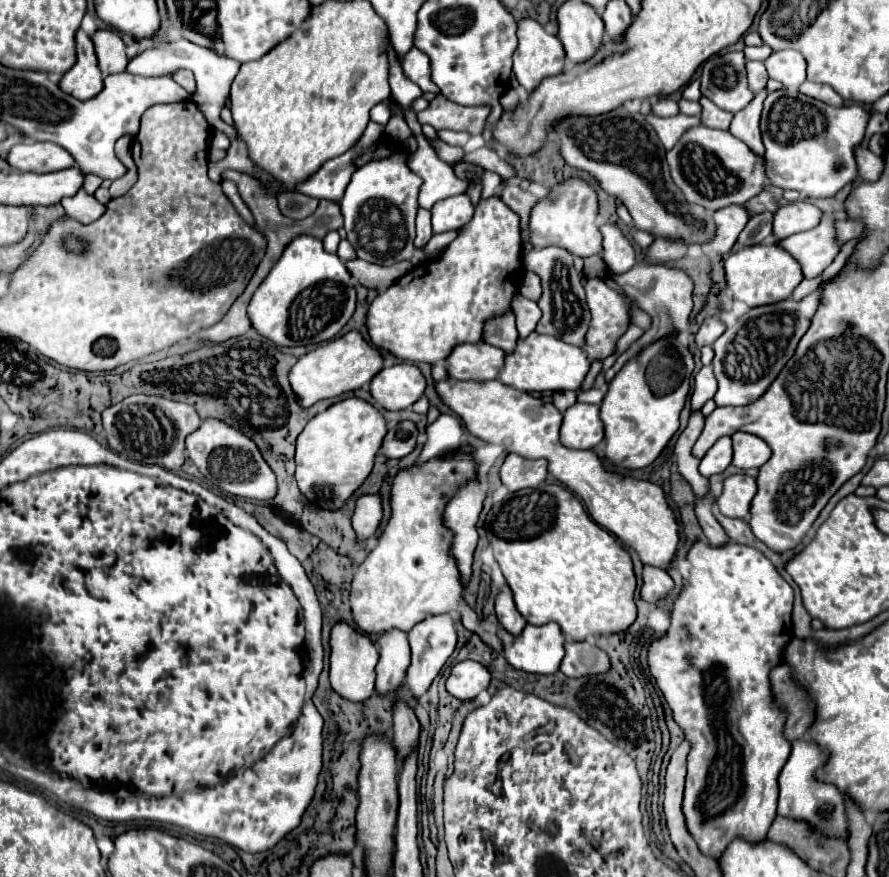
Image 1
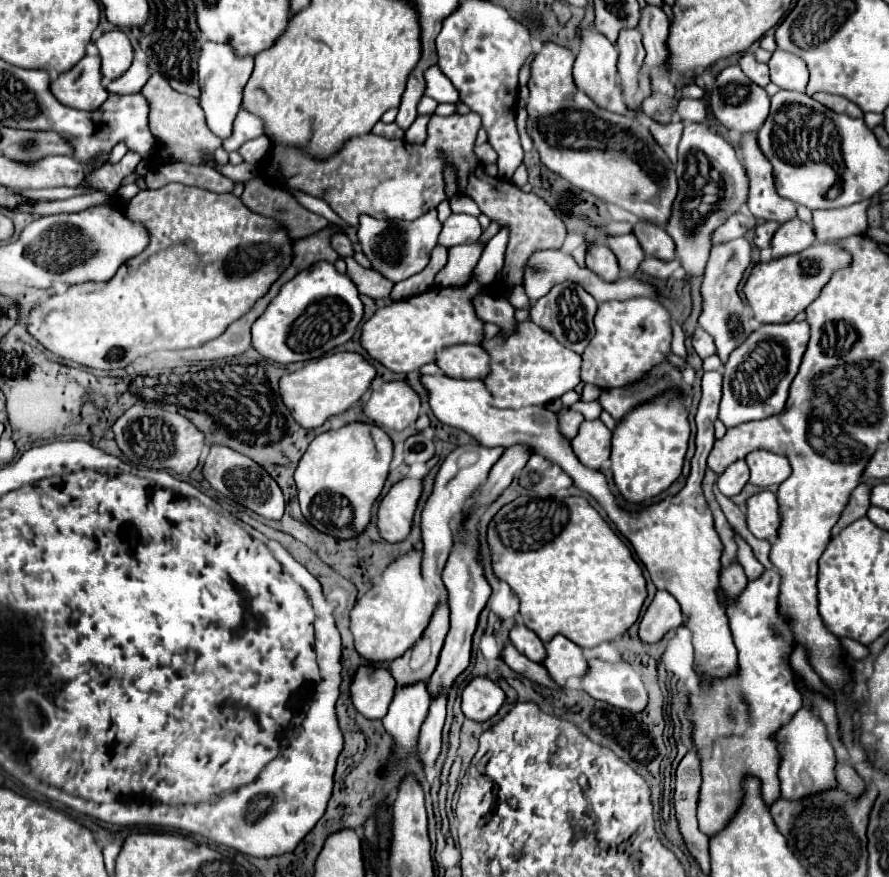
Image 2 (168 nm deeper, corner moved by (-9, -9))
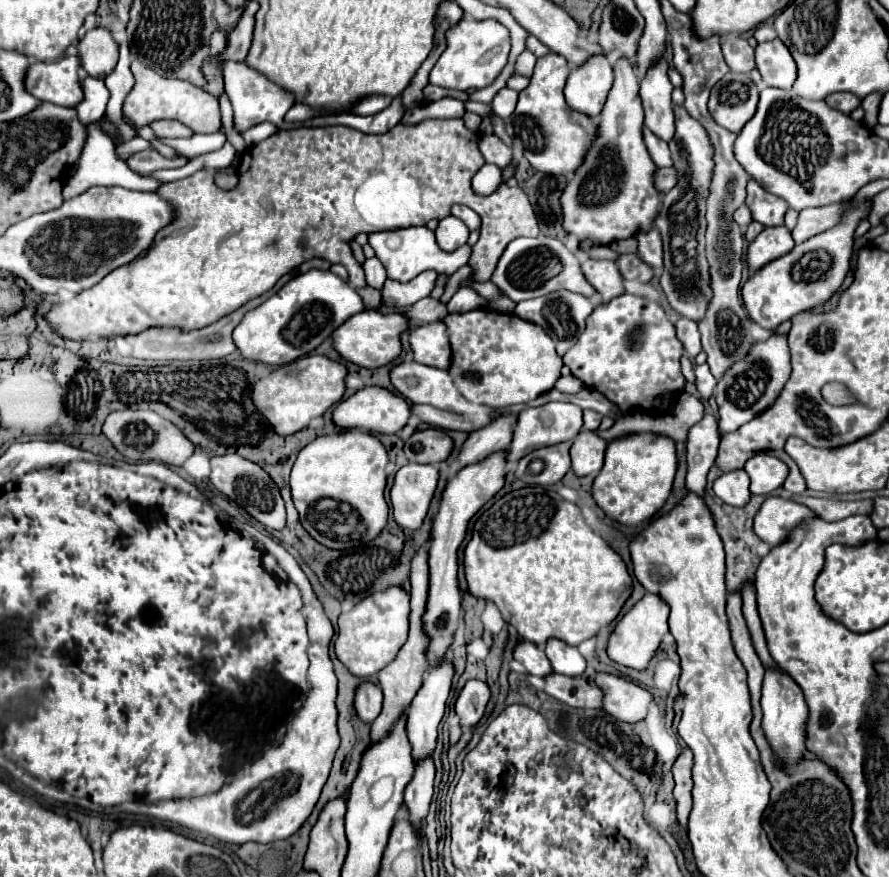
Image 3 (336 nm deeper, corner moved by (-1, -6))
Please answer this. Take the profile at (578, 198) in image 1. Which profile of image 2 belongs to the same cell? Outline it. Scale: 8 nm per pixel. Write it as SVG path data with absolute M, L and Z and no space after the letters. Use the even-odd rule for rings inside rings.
M595 243L587 251L587 269L597 273L605 281L617 281L619 279L619 265L617 257L607 245Z

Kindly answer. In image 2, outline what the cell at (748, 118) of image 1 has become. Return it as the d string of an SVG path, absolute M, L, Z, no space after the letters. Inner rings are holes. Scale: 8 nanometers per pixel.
M743 135L741 157L749 177L749 211L761 221L785 223L795 219L795 203L777 195L771 175L771 163L759 151L755 137Z

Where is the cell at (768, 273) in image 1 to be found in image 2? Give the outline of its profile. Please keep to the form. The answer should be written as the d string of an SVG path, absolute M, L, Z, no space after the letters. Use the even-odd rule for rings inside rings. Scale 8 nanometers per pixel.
M815 243L801 253L773 259L769 263L757 263L743 287L743 293L759 323L789 323L797 313L805 311L819 289L831 279L833 271L839 271L851 263L851 255L837 243Z

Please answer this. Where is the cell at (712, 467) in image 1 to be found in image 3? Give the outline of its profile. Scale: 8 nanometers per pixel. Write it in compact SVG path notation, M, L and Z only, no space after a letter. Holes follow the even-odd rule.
M731 470L713 482L713 492L731 506L743 506L749 500L749 478L745 470Z

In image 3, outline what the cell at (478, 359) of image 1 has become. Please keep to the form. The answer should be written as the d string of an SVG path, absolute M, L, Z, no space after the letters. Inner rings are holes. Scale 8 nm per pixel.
M443 322L417 326L415 330L411 330L409 342L411 342L415 362L441 368L441 370L449 370L453 350L451 350L449 334Z

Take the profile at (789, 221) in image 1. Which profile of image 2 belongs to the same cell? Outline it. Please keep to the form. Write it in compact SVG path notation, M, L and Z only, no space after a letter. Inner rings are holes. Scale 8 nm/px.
M795 217L795 219L783 223L777 229L777 233L773 235L773 241L771 241L773 259L785 257L785 255L793 255L793 253L801 253L813 241L815 241L815 233L813 233L811 225L803 223L803 221L799 221Z

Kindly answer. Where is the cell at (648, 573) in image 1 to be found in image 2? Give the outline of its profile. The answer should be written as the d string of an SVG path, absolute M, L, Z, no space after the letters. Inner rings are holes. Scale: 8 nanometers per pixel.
M657 591L655 599L641 617L639 639L647 645L653 645L661 641L667 631L677 629L681 623L683 623L683 615L675 597L667 591Z

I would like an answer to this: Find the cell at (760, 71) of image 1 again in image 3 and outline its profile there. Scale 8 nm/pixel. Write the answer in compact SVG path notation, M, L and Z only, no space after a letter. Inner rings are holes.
M727 36L721 44L721 50L725 54L725 62L731 68L731 72L751 74L751 70L755 70L753 48L747 44L743 36Z

